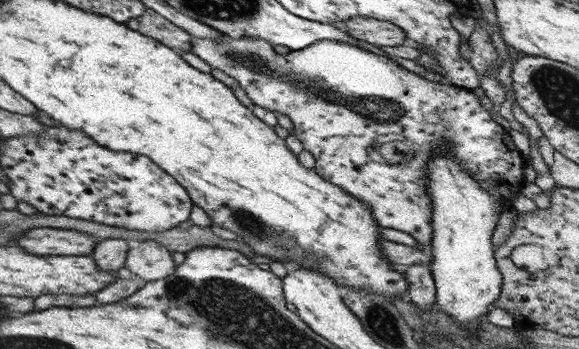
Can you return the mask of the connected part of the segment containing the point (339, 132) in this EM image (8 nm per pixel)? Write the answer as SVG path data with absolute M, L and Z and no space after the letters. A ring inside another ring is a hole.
M223 34L222 39L218 39L218 41L214 41L214 39L200 39L200 37L192 37L190 42L192 42L192 45L190 45L190 52L194 53L194 55L198 55L200 59L203 59L212 68L223 71L238 81L240 89L244 89L246 95L250 100L252 100L254 105L270 109L272 112L276 112L278 114L283 113L290 118L292 125L294 125L293 133L303 143L304 150L310 151L310 155L314 156L316 161L315 170L320 174L320 176L340 186L340 188L344 188L348 194L352 194L352 196L360 198L362 202L370 204L370 212L372 212L374 220L376 220L381 227L390 227L390 229L397 229L404 233L408 233L408 235L414 237L420 245L428 247L432 242L432 231L434 231L434 228L432 228L432 211L434 211L434 208L432 208L432 196L430 196L430 192L428 192L428 188L426 188L428 187L428 184L426 184L426 181L428 181L428 172L424 170L424 165L426 165L426 161L428 161L428 159L432 159L434 149L442 145L442 139L448 143L448 149L450 149L450 153L454 155L454 159L456 159L456 161L458 161L458 163L460 163L460 165L462 165L462 167L464 167L464 169L466 169L466 171L468 171L468 173L470 173L470 175L472 175L472 177L482 185L482 189L486 189L488 193L492 193L494 201L500 205L500 212L502 212L503 209L506 209L506 205L508 205L508 203L512 205L514 199L522 193L522 185L526 183L526 178L524 178L525 158L521 155L518 148L516 148L509 132L492 120L490 112L483 109L483 106L479 102L479 98L475 95L474 91L471 91L470 89L458 88L450 83L441 84L428 81L428 79L420 77L418 73L412 73L410 70L404 69L404 67L402 67L402 65L398 65L394 59L374 55L374 53L370 53L370 51L366 51L366 49L358 47L358 45L350 45L350 43L342 43L333 40L314 42L312 45L309 45L304 49L289 51L283 55L276 53L274 45L270 45L270 43L266 41L256 40L255 38L236 40L227 34ZM379 135L400 135L400 137L394 137L394 139L390 139L390 141L404 141L404 143L412 139L412 141L416 143L416 157L412 159L412 163L416 163L416 167L412 169L412 167L410 167L410 163L404 163L404 165L382 165L382 163L374 163L374 161L370 161L370 159L368 159L368 145L370 145L370 143L372 143L372 141L374 141L374 139Z

